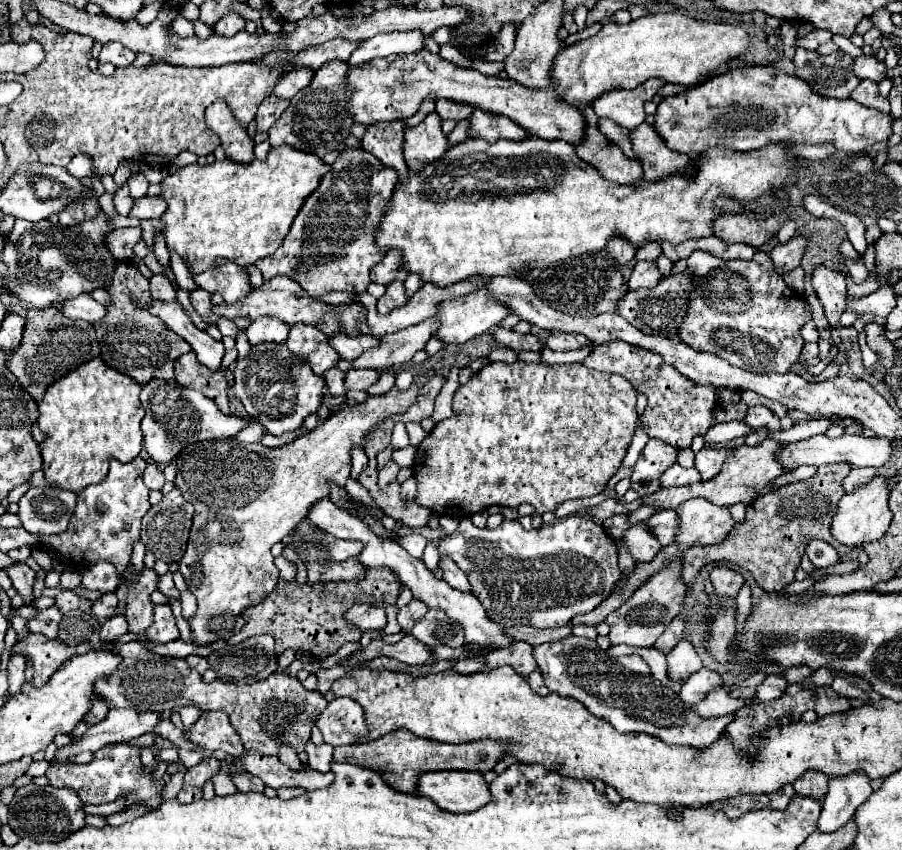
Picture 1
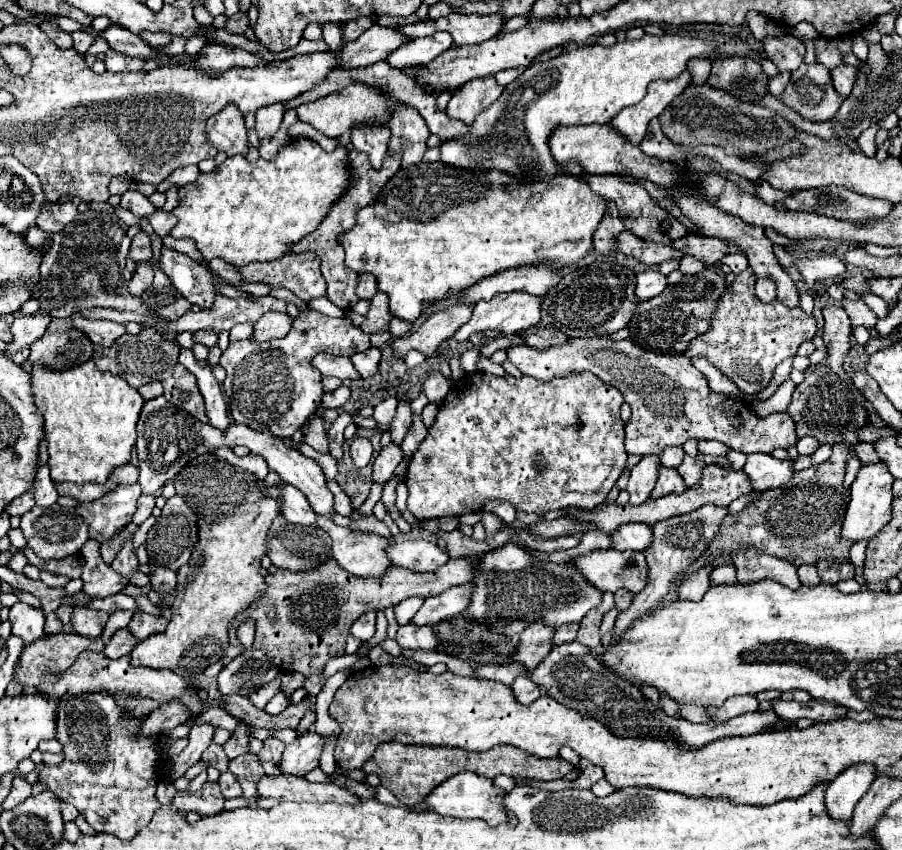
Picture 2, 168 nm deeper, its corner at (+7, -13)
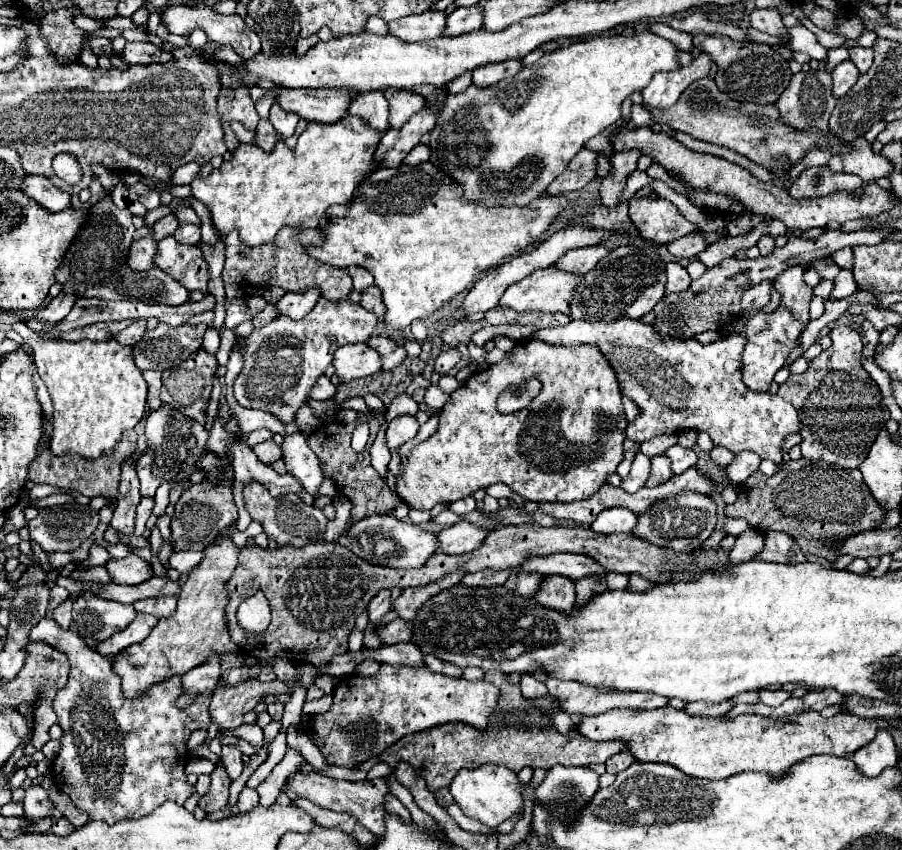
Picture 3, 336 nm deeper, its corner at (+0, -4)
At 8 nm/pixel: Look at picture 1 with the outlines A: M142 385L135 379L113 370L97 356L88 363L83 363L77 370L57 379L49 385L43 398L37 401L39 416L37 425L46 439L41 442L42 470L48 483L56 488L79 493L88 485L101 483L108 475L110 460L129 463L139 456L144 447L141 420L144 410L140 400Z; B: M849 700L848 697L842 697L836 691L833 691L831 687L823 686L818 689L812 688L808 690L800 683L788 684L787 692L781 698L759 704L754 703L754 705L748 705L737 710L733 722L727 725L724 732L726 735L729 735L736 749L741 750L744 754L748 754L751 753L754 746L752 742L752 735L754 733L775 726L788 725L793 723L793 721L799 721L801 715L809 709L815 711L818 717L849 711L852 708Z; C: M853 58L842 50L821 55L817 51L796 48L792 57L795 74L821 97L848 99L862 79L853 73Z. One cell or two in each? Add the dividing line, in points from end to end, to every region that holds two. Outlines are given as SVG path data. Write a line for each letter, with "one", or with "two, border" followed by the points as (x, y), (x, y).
A: one
B: one
C: one

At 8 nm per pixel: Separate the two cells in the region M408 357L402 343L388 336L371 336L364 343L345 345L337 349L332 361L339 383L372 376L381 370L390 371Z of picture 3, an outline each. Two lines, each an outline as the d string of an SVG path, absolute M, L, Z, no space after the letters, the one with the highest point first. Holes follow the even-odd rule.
M371 336L365 343L379 352L382 359L382 370L395 369L408 357L403 342L399 343L393 338L388 338L388 336Z
M364 343L345 345L337 349L332 361L339 383L372 376L382 370L379 352Z

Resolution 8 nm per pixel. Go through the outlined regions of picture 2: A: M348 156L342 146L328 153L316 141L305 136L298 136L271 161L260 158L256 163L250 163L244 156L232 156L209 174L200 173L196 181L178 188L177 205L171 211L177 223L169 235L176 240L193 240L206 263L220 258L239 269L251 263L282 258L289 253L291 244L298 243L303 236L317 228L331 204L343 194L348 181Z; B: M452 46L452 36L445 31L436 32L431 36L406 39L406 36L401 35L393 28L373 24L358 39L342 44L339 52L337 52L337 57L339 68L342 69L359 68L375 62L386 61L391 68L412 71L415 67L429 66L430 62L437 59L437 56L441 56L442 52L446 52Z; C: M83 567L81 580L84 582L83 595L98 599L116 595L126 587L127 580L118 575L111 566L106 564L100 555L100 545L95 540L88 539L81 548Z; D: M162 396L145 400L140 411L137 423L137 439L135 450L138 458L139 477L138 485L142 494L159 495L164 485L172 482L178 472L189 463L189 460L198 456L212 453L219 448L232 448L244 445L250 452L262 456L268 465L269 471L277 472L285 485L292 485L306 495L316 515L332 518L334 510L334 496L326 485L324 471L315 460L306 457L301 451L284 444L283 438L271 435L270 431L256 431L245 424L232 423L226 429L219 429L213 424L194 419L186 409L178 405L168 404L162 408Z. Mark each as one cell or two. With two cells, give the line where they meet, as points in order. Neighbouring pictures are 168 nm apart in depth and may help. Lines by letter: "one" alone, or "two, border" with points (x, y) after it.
A: one
B: two, border (407, 39), (390, 51), (385, 56), (385, 60)
C: one
D: one

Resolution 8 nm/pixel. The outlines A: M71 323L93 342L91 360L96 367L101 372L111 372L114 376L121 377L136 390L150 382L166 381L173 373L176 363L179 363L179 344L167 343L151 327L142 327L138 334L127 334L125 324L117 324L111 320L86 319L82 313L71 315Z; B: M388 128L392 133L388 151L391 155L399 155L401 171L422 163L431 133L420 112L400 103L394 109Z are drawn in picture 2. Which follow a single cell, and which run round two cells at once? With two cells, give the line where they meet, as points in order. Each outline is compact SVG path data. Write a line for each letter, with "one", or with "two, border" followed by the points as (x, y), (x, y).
A: two, border (125, 333), (120, 335), (110, 345), (102, 343), (95, 343), (93, 345)
B: one

